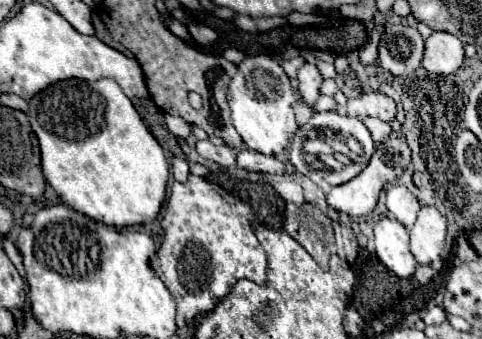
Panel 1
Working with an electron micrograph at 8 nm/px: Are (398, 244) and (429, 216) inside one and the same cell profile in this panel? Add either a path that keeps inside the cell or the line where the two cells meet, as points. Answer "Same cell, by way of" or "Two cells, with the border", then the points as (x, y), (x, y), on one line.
Two cells, with the border (409, 230), (409, 246), (412, 255), (414, 255), (418, 263)

